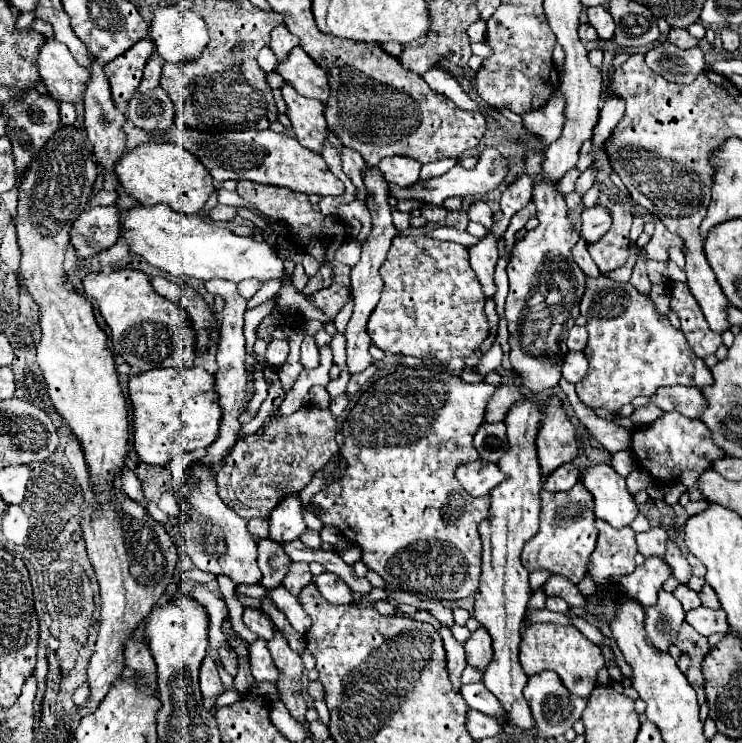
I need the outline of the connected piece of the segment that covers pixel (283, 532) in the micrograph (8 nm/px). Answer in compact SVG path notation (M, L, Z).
M285 498L277 510L273 510L269 518L269 538L273 542L285 544L297 540L305 532L305 520L303 520L303 506L297 498Z

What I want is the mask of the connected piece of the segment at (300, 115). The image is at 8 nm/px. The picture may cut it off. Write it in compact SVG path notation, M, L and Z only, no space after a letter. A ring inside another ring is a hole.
M289 84L281 86L283 100L287 104L287 116L293 124L295 138L309 150L319 152L323 148L323 140L327 138L327 122L323 116L323 104L317 100L309 100Z

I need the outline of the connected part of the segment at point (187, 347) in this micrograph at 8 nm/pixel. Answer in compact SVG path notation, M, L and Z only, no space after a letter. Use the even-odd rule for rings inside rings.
M119 268L109 274L89 272L83 278L85 296L95 298L111 328L113 350L125 358L129 366L139 368L141 372L151 368L191 368L195 362L195 332L185 316L183 308L171 300L159 296L145 272L133 268Z

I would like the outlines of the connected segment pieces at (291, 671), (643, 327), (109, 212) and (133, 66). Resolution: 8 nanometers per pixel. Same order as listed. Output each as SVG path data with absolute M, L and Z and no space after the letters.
M275 628L273 640L267 642L267 648L271 652L271 658L277 666L279 678L277 688L281 694L281 702L287 706L291 716L299 722L305 720L307 704L301 696L301 672L303 672L303 660L297 652L289 648L289 642L285 640L283 632Z
M599 272L597 278L585 276L585 294L581 298L581 314L587 318L587 332L589 340L583 354L589 360L589 370L581 382L577 382L577 396L591 408L607 408L617 412L621 406L629 404L635 396L653 396L661 386L705 386L713 382L709 368L701 358L695 356L689 342L685 340L683 332L673 328L667 316L659 314L655 304L649 296L641 294L629 282L617 282L609 278L609 274Z
M97 206L83 212L69 232L69 240L79 258L93 258L119 240L121 224L117 206Z
M143 38L125 54L121 54L121 58L115 58L113 62L103 66L111 84L111 96L115 104L129 102L129 98L133 98L149 54L153 54L153 42L149 42L149 38Z

